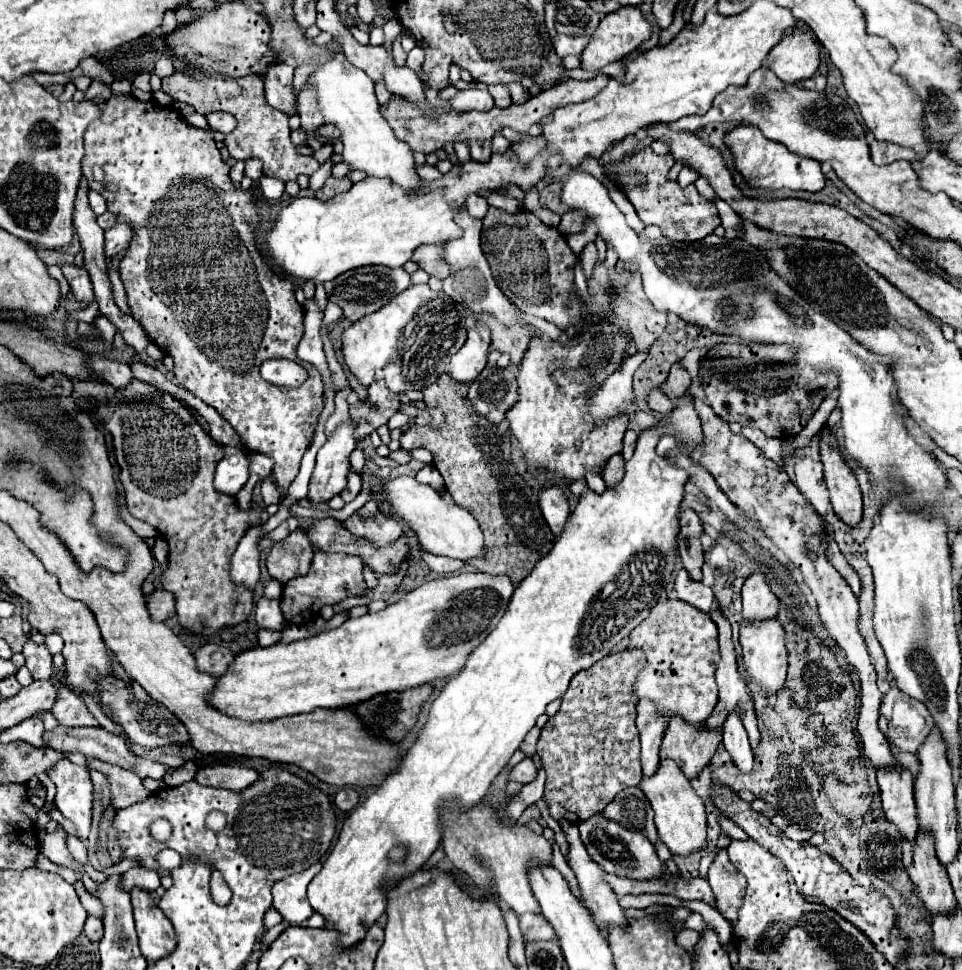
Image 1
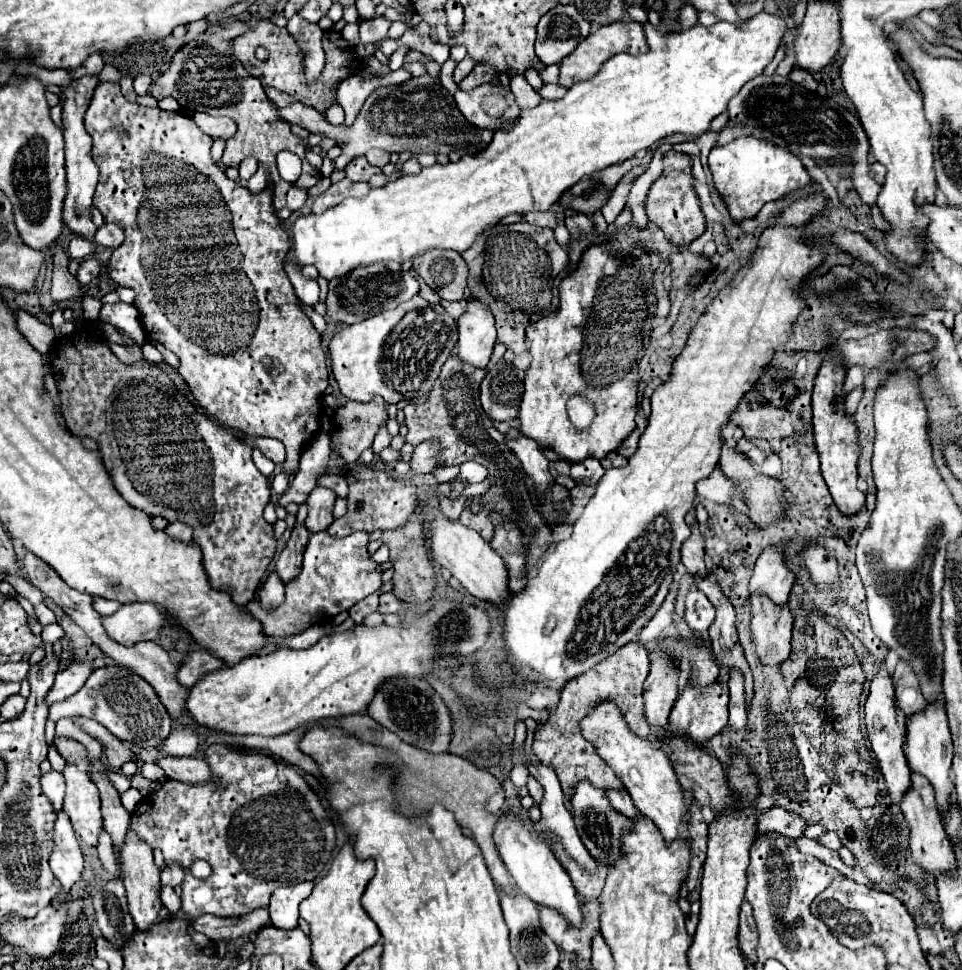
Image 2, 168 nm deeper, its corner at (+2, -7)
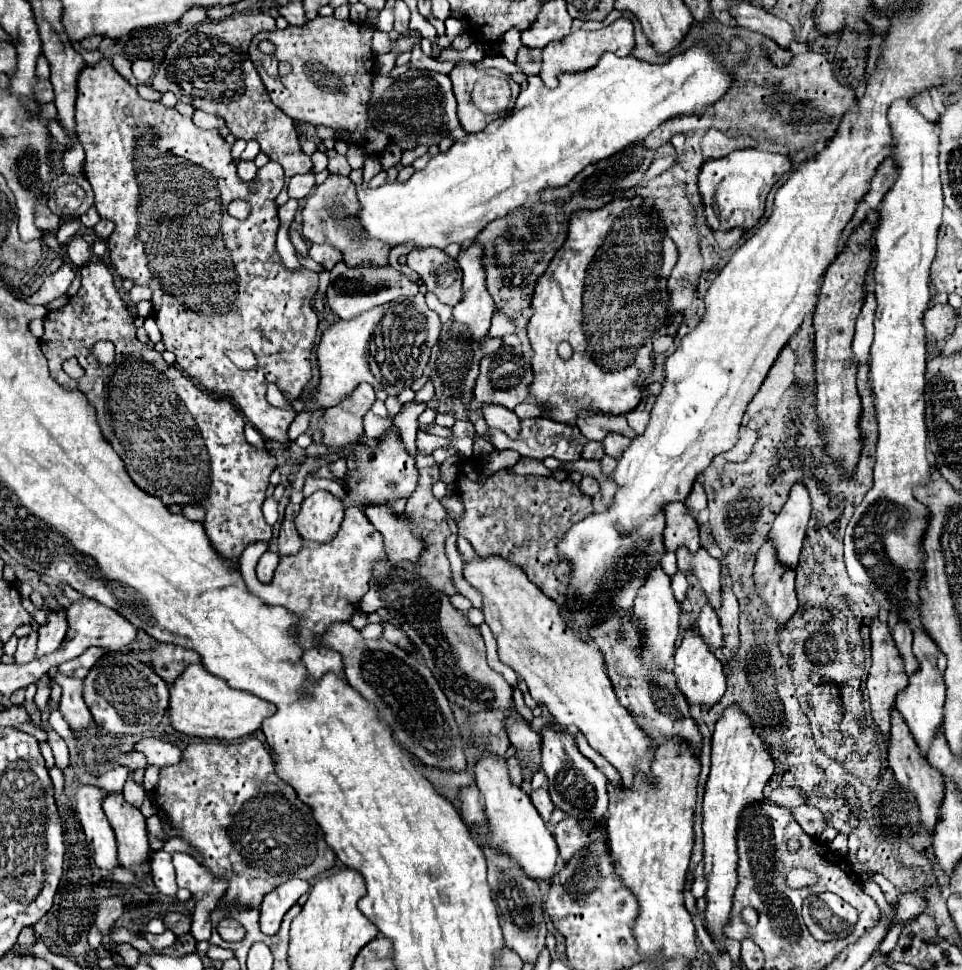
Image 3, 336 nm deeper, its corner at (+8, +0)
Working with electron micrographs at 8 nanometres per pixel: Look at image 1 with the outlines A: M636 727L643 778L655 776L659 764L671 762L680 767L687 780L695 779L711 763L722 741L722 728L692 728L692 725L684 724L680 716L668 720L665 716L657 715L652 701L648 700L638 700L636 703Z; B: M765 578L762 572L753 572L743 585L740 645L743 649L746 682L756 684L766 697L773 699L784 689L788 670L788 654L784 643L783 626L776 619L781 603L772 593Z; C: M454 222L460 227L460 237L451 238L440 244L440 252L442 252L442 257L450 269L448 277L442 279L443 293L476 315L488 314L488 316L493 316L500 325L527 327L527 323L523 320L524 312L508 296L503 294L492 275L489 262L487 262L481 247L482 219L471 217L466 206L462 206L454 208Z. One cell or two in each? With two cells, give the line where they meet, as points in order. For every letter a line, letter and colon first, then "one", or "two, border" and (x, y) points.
A: two, border (668, 720), (659, 742), (658, 759), (661, 762)
B: two, border (775, 618), (763, 621), (743, 620)
C: one

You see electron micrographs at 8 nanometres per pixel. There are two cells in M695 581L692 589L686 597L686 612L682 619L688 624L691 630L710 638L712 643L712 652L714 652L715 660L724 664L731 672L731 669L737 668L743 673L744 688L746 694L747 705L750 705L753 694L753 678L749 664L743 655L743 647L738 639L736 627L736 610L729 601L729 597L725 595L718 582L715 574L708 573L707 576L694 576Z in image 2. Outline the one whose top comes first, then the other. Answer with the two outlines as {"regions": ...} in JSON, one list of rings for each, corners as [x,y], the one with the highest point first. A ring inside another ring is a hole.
{"regions":[[[[709,572],[707,576],[695,575],[694,577],[695,581],[693,586],[697,587],[697,589],[699,589],[702,594],[707,596],[707,599],[709,602],[711,602],[711,604],[713,604],[713,607],[715,607],[716,610],[714,624],[711,625],[711,628],[707,633],[707,637],[710,638],[712,643],[712,652],[714,652],[715,660],[720,662],[720,664],[724,664],[727,670],[729,670],[729,673],[733,667],[737,668],[743,673],[746,701],[747,705],[750,705],[752,696],[754,695],[753,678],[751,675],[751,670],[749,669],[749,664],[743,655],[743,647],[741,646],[741,643],[738,639],[736,627],[736,610],[734,610],[734,606],[732,606],[732,603],[729,601],[729,597],[725,595],[723,590],[721,590],[718,578],[715,576],[715,574]]],[[[692,587],[686,597],[686,612],[682,619],[691,630],[707,636],[711,625],[716,618],[716,610],[709,602],[707,596],[702,594],[697,587]]]]}

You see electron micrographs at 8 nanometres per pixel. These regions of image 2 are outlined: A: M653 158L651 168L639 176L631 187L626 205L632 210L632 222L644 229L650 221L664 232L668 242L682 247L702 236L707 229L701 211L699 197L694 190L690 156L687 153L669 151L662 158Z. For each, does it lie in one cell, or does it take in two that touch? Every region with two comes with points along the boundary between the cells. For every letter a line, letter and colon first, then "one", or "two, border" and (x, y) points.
A: two, border (663, 162), (661, 175), (650, 186), (646, 195), (644, 207), (646, 216), (650, 220)

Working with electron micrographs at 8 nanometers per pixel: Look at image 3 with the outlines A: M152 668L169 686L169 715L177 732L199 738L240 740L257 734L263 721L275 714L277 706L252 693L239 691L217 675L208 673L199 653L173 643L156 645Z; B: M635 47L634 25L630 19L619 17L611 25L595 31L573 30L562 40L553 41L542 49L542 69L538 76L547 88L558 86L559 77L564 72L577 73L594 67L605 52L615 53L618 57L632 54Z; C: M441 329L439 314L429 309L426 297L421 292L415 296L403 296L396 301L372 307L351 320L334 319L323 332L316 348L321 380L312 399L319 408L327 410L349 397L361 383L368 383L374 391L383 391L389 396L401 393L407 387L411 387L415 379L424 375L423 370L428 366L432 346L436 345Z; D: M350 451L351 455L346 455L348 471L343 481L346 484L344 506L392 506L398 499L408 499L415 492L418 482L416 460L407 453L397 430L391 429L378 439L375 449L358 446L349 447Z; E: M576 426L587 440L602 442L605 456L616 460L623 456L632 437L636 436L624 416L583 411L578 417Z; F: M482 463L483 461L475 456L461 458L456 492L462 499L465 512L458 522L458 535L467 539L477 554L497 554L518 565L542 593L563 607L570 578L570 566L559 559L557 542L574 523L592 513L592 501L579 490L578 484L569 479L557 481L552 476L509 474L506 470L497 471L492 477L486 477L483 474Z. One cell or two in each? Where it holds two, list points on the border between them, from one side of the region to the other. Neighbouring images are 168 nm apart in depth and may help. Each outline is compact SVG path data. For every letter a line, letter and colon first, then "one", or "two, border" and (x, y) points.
A: two, border (200, 663), (189, 664), (169, 687)
B: one
C: one
D: one
E: two, border (631, 438), (616, 432), (610, 432), (602, 441)
F: one

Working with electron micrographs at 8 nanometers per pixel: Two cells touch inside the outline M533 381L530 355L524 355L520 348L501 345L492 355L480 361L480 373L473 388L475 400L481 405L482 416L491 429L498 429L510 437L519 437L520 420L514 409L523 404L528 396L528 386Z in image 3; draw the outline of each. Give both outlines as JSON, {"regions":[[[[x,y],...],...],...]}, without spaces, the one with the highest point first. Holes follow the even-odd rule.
{"regions":[[[[501,345],[492,355],[480,361],[480,373],[473,388],[475,400],[479,405],[501,405],[514,411],[517,405],[523,404],[528,396],[528,386],[533,381],[533,370],[530,355],[524,355],[520,348]]],[[[483,405],[480,407],[482,416],[491,429],[498,429],[510,437],[519,437],[520,420],[514,411],[503,408],[501,405]]]]}

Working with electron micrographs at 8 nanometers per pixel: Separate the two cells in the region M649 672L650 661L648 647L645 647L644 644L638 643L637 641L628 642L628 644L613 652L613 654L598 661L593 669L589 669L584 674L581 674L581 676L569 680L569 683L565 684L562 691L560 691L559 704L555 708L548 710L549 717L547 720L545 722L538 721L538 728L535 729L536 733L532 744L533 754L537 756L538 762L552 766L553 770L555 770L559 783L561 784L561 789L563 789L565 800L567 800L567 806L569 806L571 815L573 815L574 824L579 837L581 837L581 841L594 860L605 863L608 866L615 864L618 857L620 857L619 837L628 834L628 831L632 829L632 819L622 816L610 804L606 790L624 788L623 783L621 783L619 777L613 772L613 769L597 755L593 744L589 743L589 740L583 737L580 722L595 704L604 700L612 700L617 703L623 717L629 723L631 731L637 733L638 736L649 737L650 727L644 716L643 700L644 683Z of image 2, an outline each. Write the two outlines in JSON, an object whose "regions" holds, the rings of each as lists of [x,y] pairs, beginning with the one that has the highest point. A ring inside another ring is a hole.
{"regions":[[[[637,641],[628,642],[619,650],[603,660],[598,661],[593,669],[581,676],[569,680],[560,691],[559,704],[549,709],[549,717],[545,722],[537,722],[532,744],[533,754],[537,761],[552,766],[557,774],[565,800],[573,796],[575,786],[582,780],[587,780],[593,786],[607,789],[624,788],[623,783],[613,769],[601,759],[593,746],[581,734],[580,722],[589,709],[604,700],[617,703],[623,717],[629,723],[631,731],[638,736],[649,737],[650,727],[644,716],[644,683],[650,672],[648,647]]],[[[582,780],[575,786],[573,796],[567,800],[567,806],[569,806],[571,815],[573,815],[578,835],[581,837],[581,841],[585,845],[585,848],[587,848],[587,851],[589,851],[589,854],[591,854],[591,857],[608,866],[615,864],[616,860],[618,860],[618,857],[621,855],[619,837],[628,834],[628,831],[632,829],[632,819],[628,819],[617,812],[617,810],[613,808],[613,805],[610,804],[606,791],[593,786],[593,784],[590,784],[587,780]]]]}

